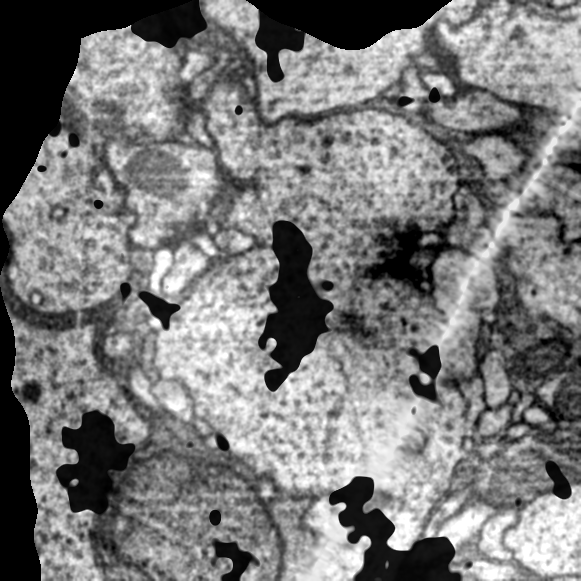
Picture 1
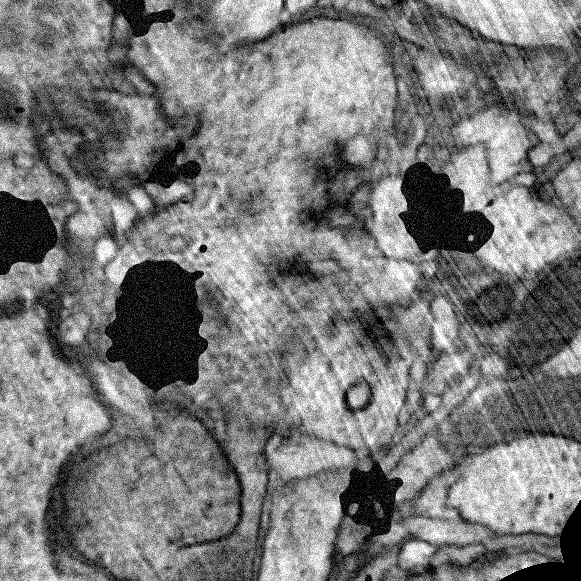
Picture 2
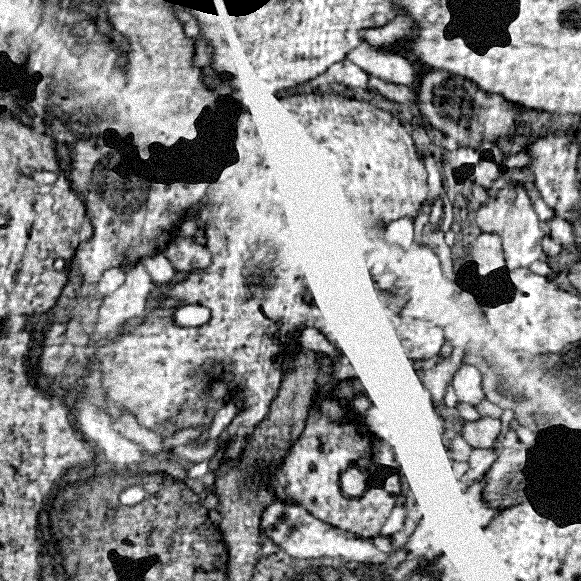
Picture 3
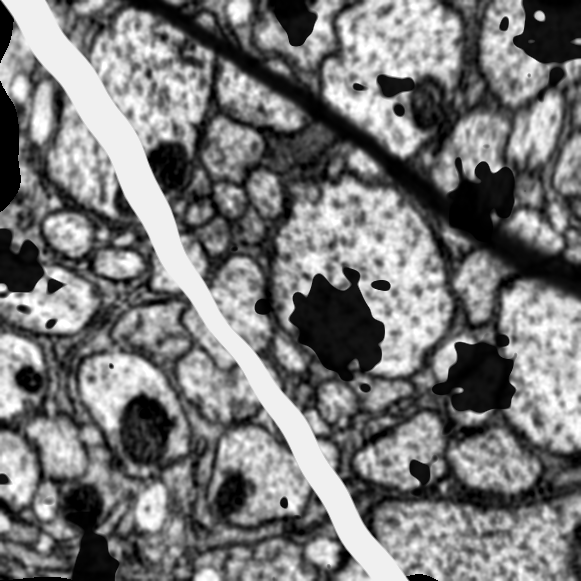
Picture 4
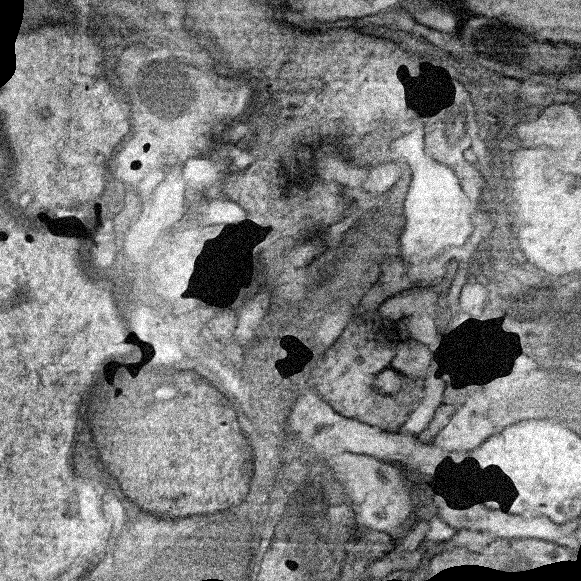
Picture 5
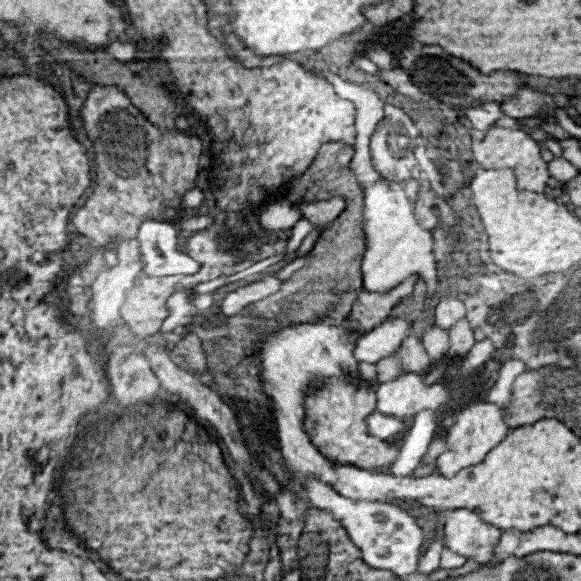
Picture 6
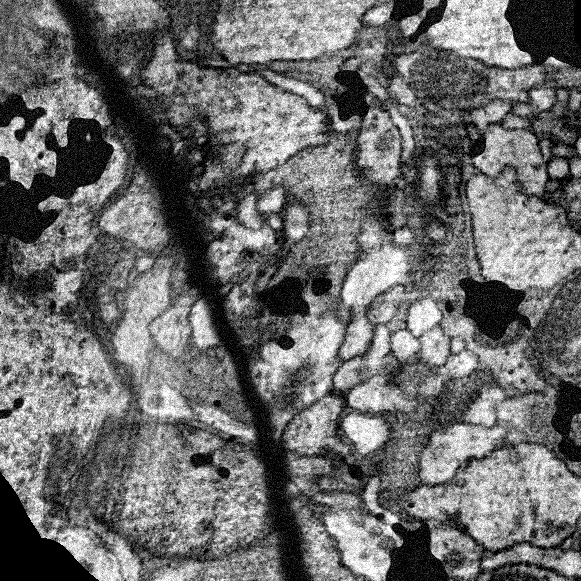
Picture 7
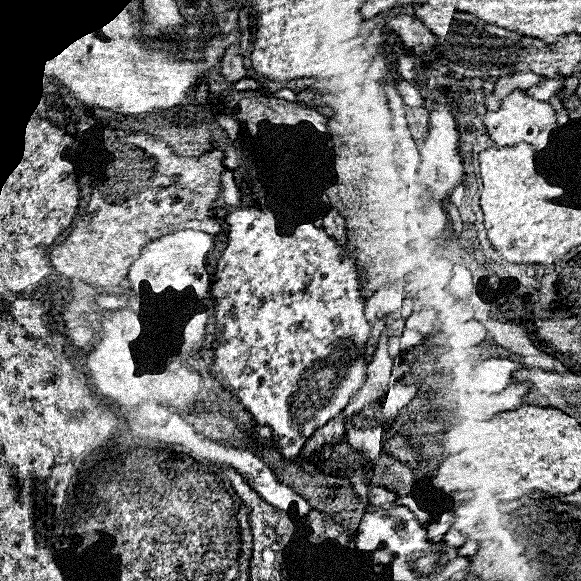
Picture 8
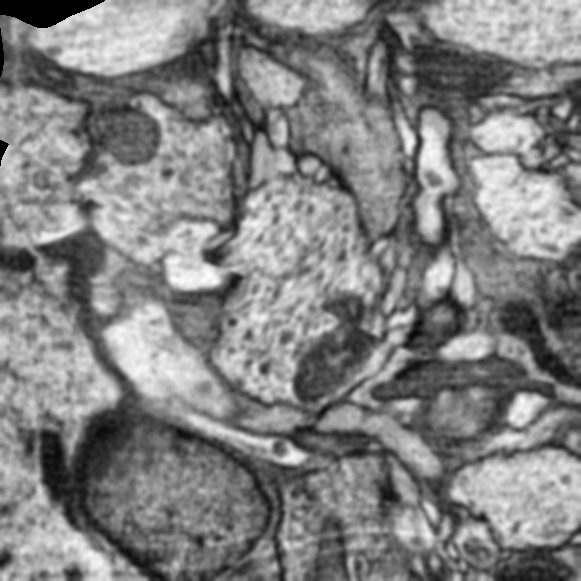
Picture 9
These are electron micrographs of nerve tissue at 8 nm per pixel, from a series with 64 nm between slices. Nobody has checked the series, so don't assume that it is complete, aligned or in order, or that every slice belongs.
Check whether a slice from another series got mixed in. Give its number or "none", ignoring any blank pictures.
4

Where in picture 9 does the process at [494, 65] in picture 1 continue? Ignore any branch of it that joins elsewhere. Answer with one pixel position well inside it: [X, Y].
[532, 15]

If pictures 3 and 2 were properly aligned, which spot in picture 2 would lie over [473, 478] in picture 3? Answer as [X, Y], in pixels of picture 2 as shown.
[445, 413]

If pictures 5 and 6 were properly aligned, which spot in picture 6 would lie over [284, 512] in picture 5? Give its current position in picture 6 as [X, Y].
[287, 568]

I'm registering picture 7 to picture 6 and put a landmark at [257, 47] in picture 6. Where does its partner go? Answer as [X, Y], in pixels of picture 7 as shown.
[224, 62]

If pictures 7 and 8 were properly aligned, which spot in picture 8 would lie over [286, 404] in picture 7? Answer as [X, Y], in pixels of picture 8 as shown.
[305, 414]

